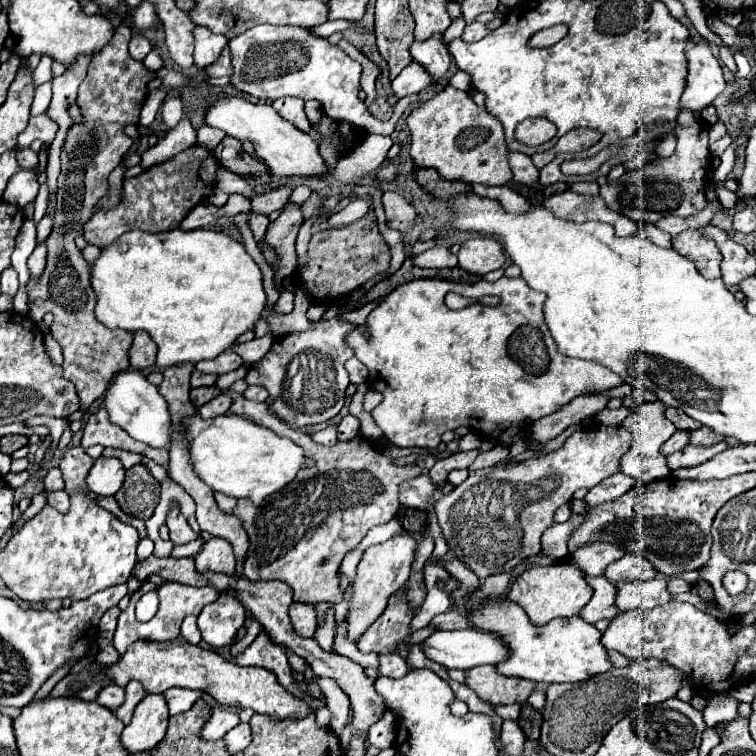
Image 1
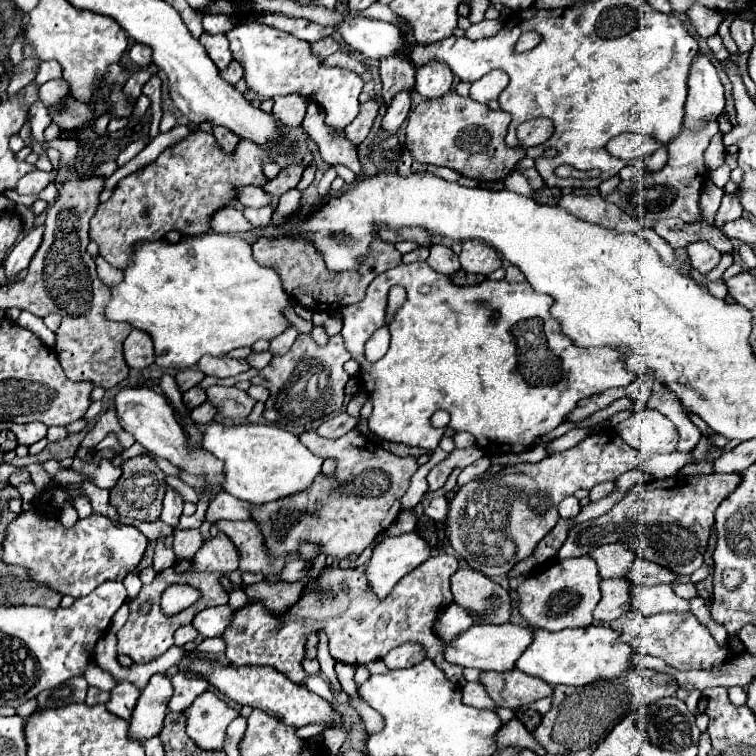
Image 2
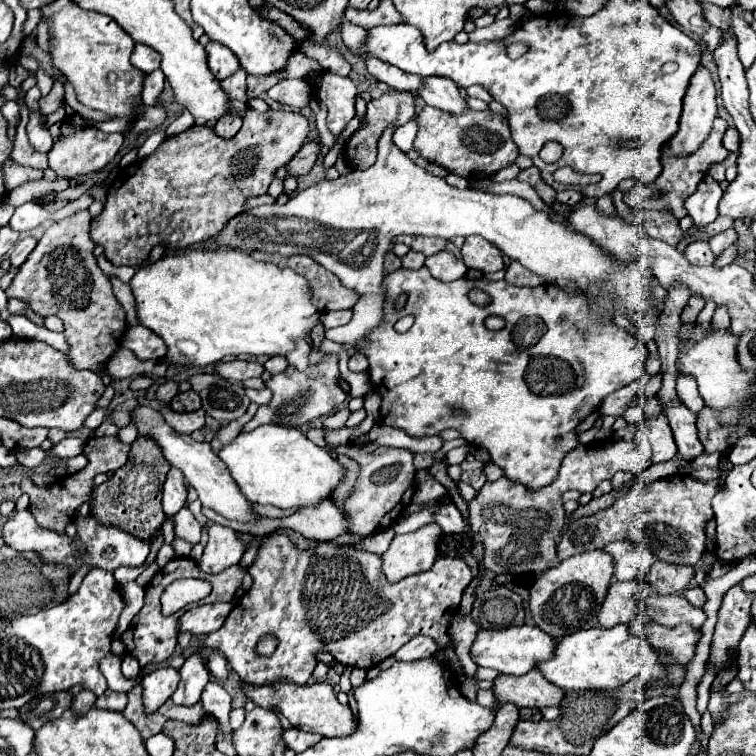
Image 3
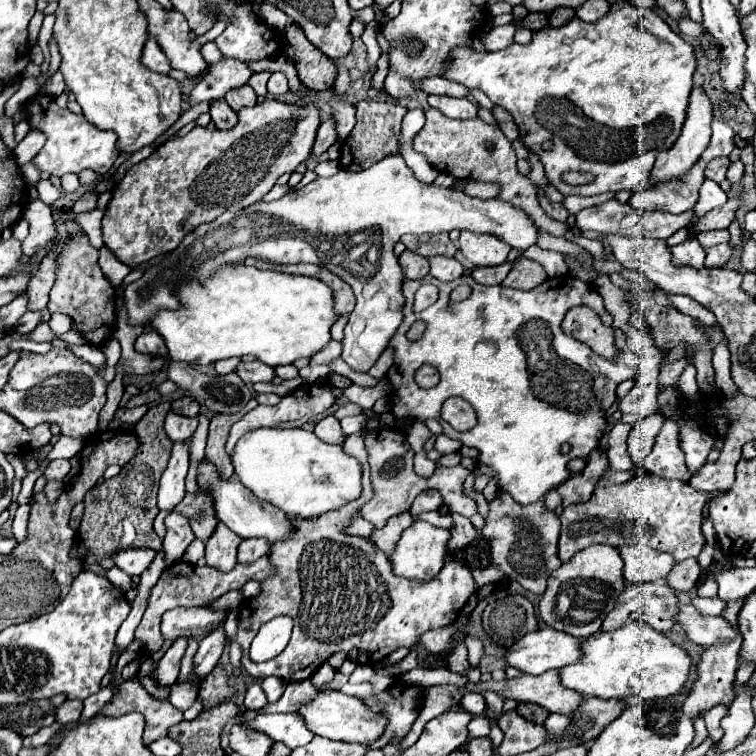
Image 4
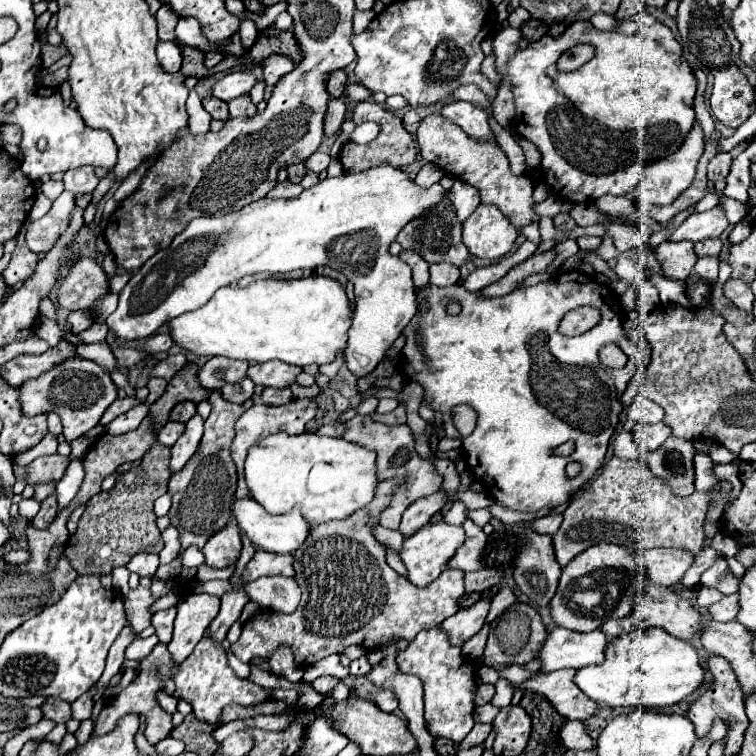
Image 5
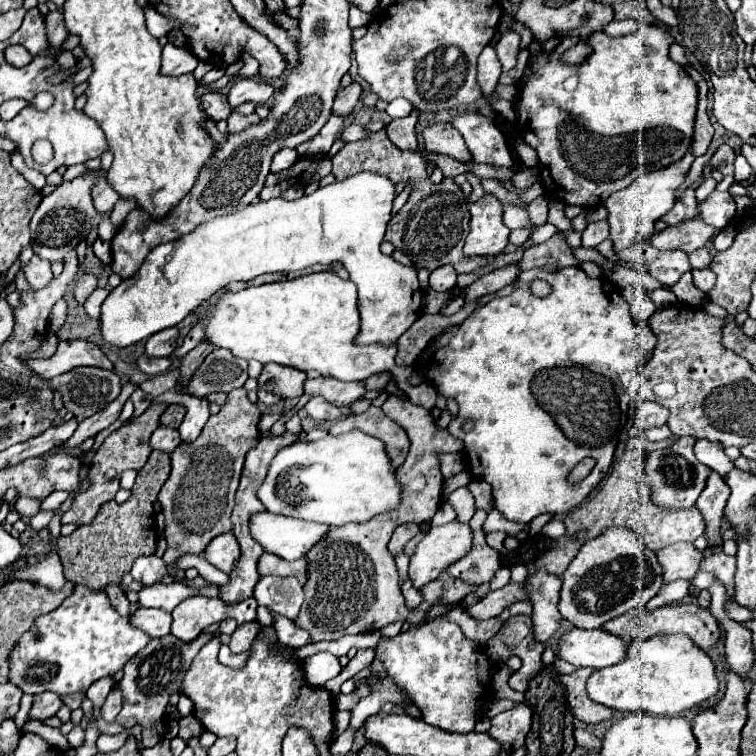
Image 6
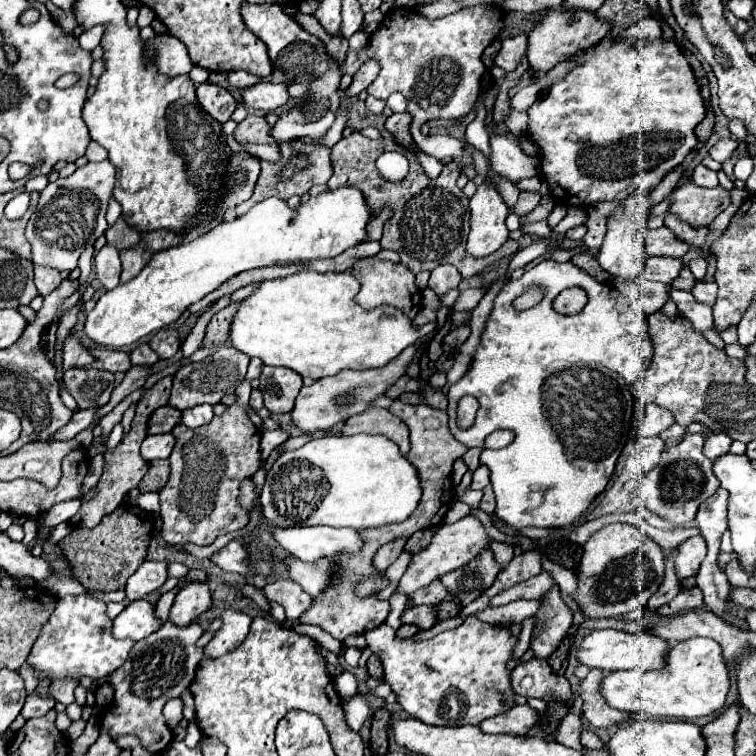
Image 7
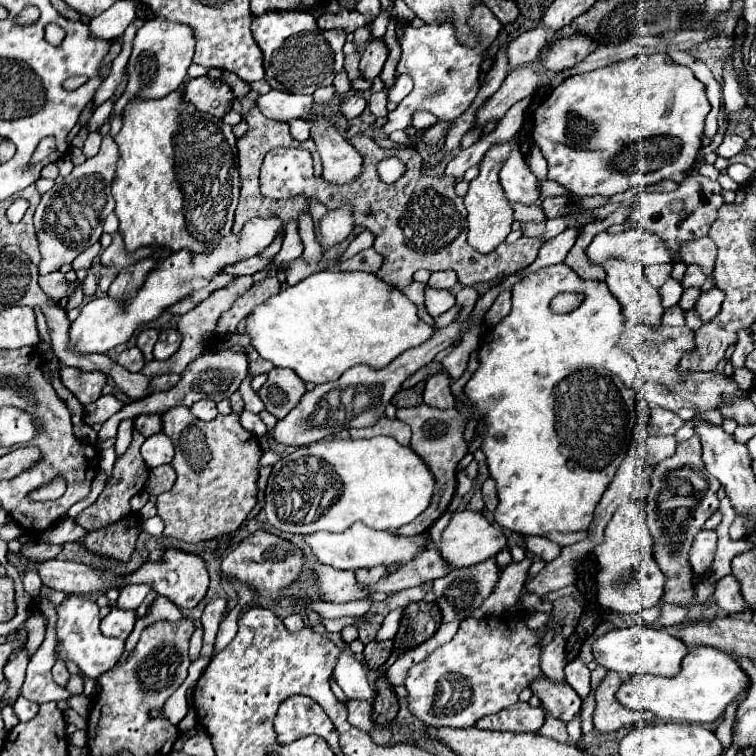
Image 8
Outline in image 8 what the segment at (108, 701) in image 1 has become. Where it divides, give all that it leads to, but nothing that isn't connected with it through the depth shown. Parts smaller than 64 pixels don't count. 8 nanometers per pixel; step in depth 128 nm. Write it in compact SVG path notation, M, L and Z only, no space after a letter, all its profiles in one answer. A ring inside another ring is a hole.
M22 696L16 700L16 706L14 706L14 712L16 712L16 716L20 718L20 722L32 720L32 718L38 714L38 710L40 710L40 704L30 702L30 700L22 698Z

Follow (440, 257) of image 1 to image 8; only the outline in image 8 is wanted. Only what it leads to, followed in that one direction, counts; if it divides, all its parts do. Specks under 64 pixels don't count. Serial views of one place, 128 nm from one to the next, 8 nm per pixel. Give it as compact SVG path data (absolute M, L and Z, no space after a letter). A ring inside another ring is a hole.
M440 270L440 272L432 272L430 276L430 286L432 288L442 288L442 290L450 290L454 288L458 282L458 276L454 270Z

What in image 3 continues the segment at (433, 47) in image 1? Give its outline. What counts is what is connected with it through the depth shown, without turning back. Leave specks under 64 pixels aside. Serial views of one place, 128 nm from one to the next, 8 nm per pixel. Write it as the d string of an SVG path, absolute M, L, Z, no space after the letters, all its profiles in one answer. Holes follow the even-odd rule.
M426 76L418 96L424 98L428 106L440 108L450 114L460 114L466 110L466 100L460 96L456 82L444 76Z

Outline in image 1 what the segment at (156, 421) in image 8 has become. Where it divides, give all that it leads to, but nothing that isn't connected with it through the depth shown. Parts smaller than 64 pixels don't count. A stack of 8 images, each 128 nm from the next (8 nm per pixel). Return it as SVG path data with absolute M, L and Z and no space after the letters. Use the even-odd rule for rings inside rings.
M212 386L212 388L192 388L192 390L190 390L190 400L192 400L192 404L194 404L196 408L200 408L200 406L204 406L206 402L210 402L212 398L216 398L220 392L222 392L222 390L216 388L216 386Z

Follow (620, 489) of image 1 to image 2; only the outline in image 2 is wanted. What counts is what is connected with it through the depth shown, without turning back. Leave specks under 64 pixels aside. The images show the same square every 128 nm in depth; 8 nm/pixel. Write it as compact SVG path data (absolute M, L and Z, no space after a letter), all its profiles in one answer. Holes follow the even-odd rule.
M600 482L590 490L590 500L596 502L600 498L606 498L606 496L610 496L614 492L614 488L616 488L616 482Z

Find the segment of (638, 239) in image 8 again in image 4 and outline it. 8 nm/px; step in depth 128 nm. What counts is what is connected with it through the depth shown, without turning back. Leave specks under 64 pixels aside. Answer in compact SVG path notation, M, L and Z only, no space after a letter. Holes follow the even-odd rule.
M728 196L728 202L720 208L714 208L710 214L706 214L698 226L696 232L704 232L704 230L716 230L716 228L728 228L732 224L732 220L736 218L736 210L742 206L740 198Z

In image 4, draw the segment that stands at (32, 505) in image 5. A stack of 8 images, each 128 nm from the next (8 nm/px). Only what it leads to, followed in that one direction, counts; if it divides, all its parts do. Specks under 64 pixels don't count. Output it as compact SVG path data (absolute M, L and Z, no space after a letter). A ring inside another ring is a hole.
M28 504L18 506L18 510L16 510L14 522L12 522L12 534L14 534L16 542L24 542L28 538L28 512L30 512Z

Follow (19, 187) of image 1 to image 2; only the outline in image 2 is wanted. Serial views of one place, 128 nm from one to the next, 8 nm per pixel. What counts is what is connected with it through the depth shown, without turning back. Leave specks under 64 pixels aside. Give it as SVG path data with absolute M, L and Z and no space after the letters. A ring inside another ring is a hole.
M32 170L30 174L24 174L24 176L18 180L16 192L18 192L18 194L38 194L38 192L42 192L48 184L50 184L50 174L48 174L48 172Z

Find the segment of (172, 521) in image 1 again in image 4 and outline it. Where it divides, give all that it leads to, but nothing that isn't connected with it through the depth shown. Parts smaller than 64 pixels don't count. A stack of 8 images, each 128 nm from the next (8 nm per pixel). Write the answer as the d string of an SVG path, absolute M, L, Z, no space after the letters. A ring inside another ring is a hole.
M190 440L174 446L168 468L164 470L160 478L160 490L158 490L158 508L160 510L174 510L174 506L182 502L186 494L184 478L188 474L188 464L190 464L188 454L190 454Z

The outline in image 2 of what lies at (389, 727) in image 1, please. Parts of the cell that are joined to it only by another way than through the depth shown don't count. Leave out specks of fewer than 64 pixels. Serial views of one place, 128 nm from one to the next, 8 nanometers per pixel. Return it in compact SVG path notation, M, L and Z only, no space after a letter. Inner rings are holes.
M349 697L349 702L356 709L356 712L360 714L360 718L362 718L362 722L364 722L368 734L380 732L380 728L382 728L380 724L384 724L384 722L382 722L384 718L382 718L376 710L372 710L368 703L361 698Z

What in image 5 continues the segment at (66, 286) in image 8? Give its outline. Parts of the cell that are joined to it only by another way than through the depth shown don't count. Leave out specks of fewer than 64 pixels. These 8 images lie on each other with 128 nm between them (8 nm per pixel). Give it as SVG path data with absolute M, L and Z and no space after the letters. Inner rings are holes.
M18 246L12 252L8 266L2 270L2 278L8 286L14 286L18 280L26 280L34 272L36 264L38 256L32 250L28 250L28 246Z

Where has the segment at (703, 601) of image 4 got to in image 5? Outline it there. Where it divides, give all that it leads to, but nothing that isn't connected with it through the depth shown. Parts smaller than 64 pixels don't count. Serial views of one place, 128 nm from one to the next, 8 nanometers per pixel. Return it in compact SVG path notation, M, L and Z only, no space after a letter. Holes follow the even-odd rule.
M739 593L725 596L722 600L720 600L720 602L712 604L712 606L708 608L710 616L712 616L714 620L718 620L718 622L728 622L728 620L734 620L734 618L736 618L736 614L738 614L738 610L740 610Z

